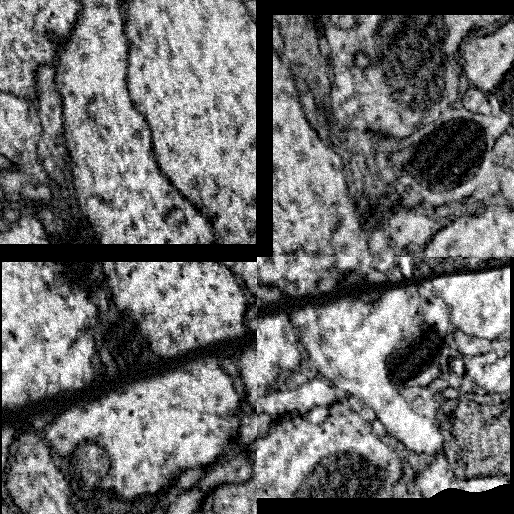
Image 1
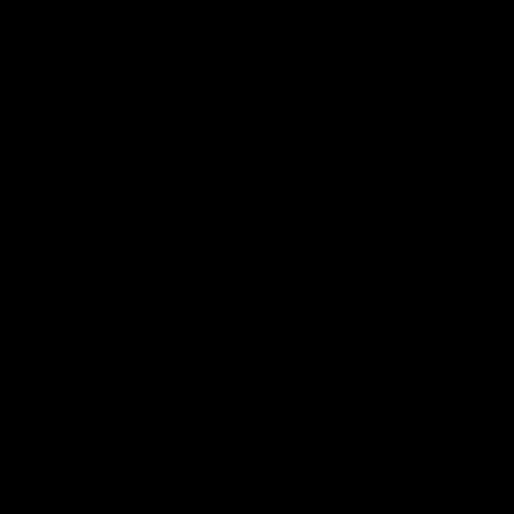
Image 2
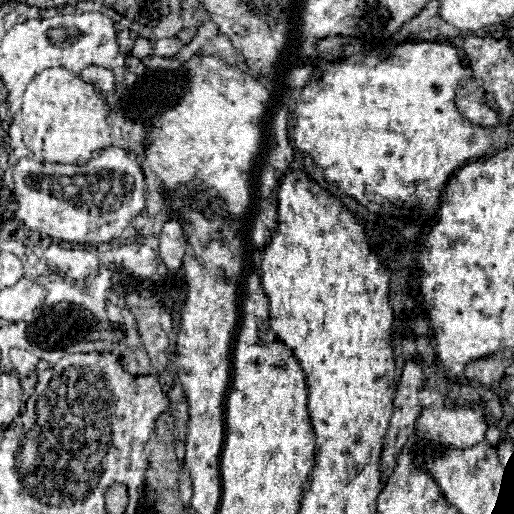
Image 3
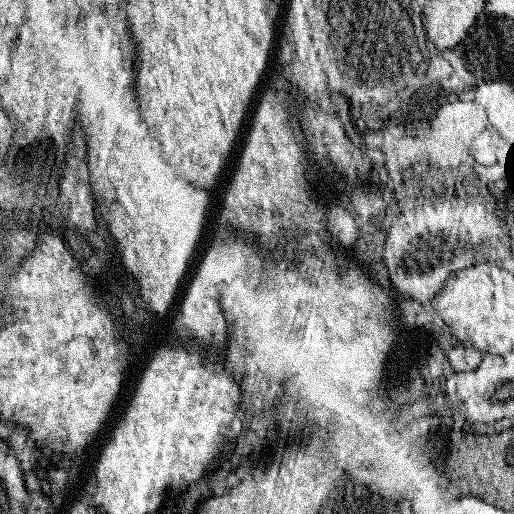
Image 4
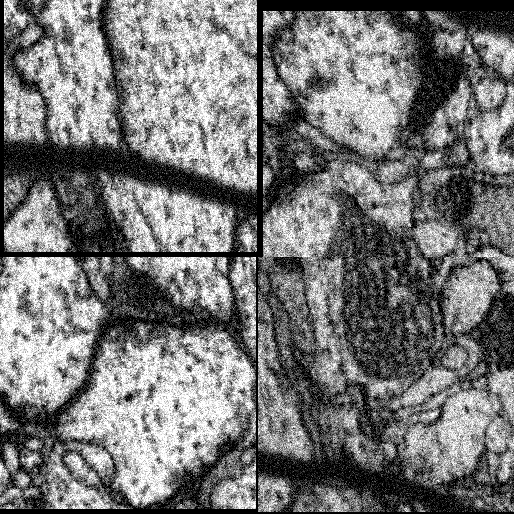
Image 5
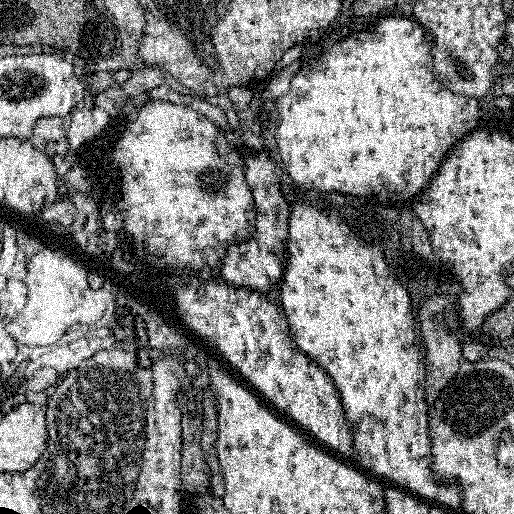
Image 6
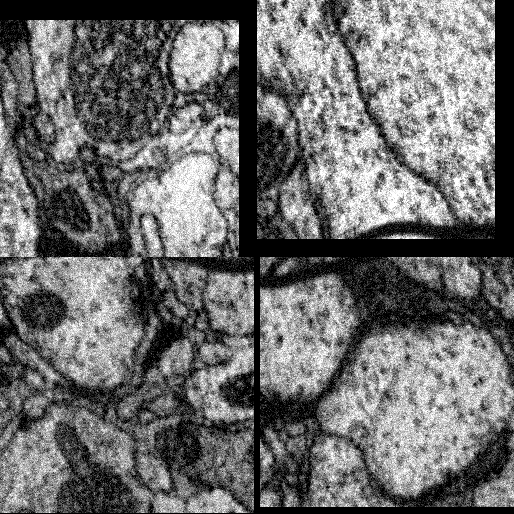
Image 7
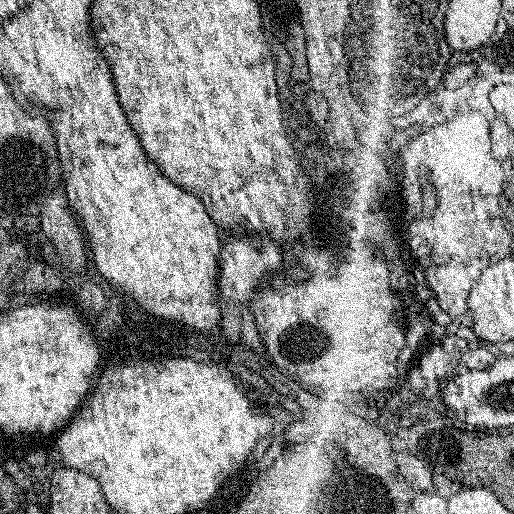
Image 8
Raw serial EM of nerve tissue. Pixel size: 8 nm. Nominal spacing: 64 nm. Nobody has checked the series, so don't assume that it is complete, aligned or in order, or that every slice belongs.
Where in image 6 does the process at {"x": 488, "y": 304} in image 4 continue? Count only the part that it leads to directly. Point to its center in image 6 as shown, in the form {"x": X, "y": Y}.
{"x": 12, "y": 181}

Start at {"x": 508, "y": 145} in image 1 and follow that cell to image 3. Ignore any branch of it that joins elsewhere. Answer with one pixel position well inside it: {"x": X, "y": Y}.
{"x": 22, "y": 301}

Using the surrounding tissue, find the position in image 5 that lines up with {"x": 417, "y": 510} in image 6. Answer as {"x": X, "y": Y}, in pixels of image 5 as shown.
{"x": 66, "y": 33}

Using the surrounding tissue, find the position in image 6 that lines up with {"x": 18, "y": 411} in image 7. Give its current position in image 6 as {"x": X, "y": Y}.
{"x": 256, "y": 95}

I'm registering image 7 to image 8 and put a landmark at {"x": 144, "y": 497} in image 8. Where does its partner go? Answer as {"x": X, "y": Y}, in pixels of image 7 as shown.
{"x": 404, "y": 466}

